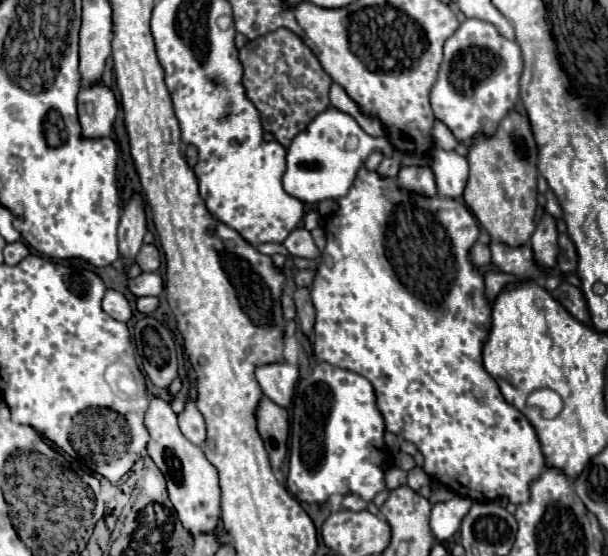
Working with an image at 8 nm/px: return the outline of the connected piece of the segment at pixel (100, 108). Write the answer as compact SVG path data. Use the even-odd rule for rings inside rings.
M101 81L89 83L79 91L79 121L85 137L111 135L117 115L117 101L113 91Z

